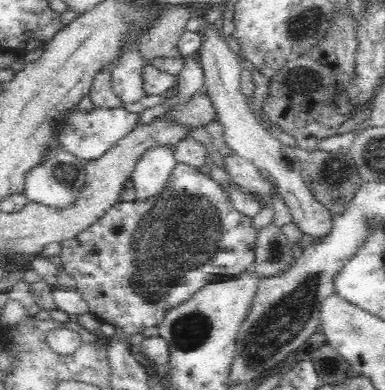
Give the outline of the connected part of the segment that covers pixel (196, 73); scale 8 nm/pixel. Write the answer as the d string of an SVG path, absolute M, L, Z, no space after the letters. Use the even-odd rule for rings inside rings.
M192 55L183 56L183 69L177 75L179 92L175 97L169 97L168 103L173 106L177 103L187 103L197 91L203 89L204 71L202 64L197 62Z

